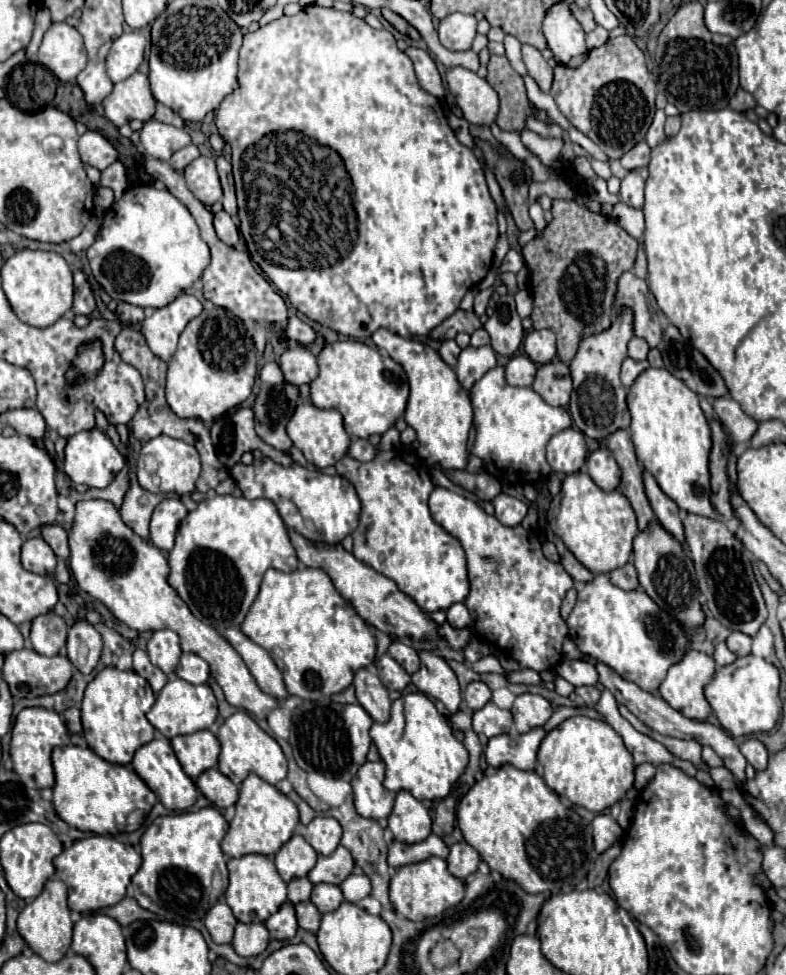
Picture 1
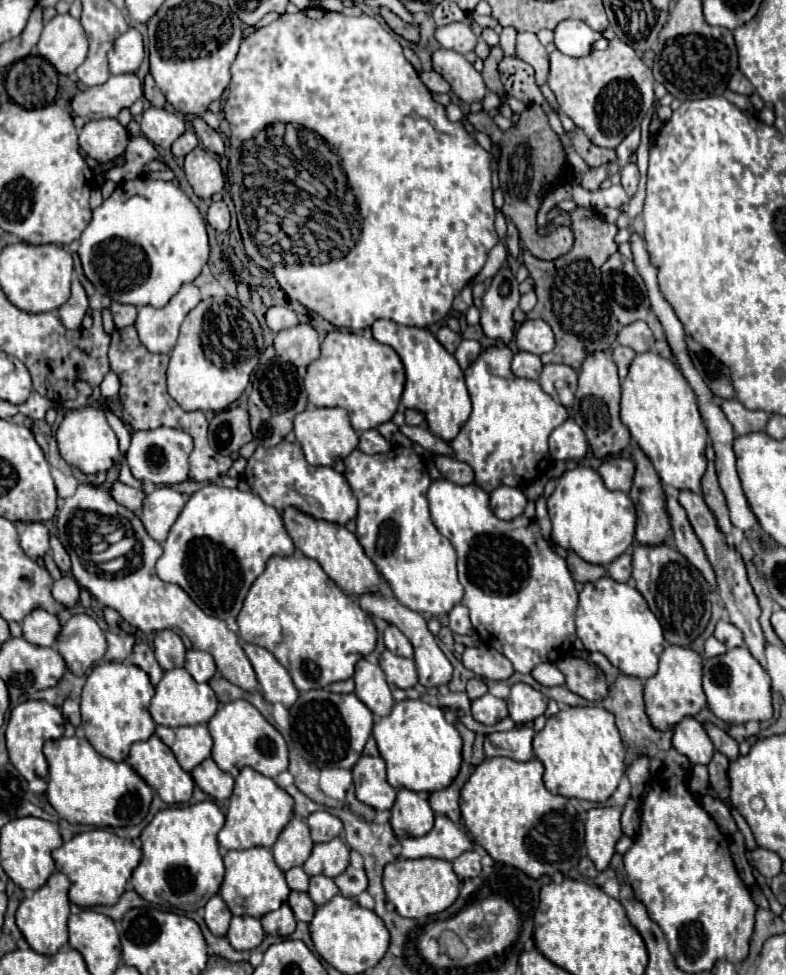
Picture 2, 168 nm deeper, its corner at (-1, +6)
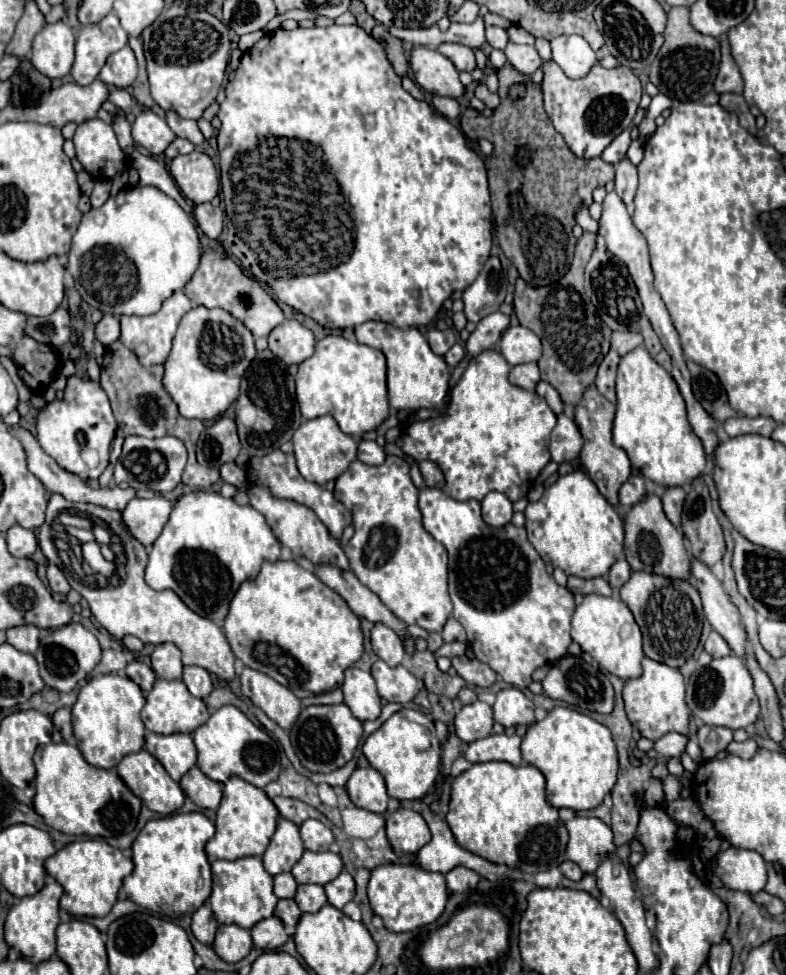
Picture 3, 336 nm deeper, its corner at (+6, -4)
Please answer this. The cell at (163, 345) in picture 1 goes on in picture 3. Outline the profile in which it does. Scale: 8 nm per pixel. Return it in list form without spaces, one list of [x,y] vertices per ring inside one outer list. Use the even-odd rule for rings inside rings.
[[[183,290],[173,292],[171,298],[167,298],[157,314],[151,316],[123,316],[121,318],[121,342],[133,350],[143,366],[153,366],[153,364],[163,364],[171,352],[171,340],[175,336],[177,324],[183,314],[187,314],[193,308],[191,300],[187,300]]]

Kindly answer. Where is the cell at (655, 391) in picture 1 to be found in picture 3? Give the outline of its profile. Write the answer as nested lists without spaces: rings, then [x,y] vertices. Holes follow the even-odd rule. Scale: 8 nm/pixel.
[[[643,346],[625,354],[619,362],[613,444],[627,452],[633,468],[661,488],[691,484],[701,476],[707,462],[701,440],[687,422],[685,402],[675,380]]]

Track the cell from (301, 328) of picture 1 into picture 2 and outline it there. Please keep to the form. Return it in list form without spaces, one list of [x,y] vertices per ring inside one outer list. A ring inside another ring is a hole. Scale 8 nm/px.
[[[270,306],[270,308],[266,308],[266,326],[272,332],[282,330],[282,326],[294,326],[294,322],[298,322],[294,310],[290,310],[286,306]]]

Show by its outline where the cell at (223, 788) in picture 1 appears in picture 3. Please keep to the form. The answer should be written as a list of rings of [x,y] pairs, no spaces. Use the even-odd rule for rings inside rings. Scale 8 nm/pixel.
[[[197,766],[191,768],[183,778],[181,778],[181,788],[183,792],[199,806],[199,808],[209,808],[209,810],[217,810],[223,798],[223,790],[221,784],[207,778]]]

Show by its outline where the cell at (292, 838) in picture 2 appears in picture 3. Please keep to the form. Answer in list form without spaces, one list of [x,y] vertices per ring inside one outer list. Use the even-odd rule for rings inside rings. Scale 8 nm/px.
[[[281,818],[269,848],[263,854],[263,866],[273,876],[281,872],[289,872],[299,862],[303,852],[305,848],[299,836],[299,828],[293,822]]]

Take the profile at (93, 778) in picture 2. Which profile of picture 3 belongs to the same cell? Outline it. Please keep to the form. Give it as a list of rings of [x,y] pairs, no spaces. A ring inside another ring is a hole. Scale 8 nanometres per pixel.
[[[47,744],[39,746],[33,756],[37,768],[37,794],[35,812],[43,816],[45,824],[75,836],[111,838],[133,832],[141,810],[141,800],[131,794],[119,774],[103,768],[95,768],[85,762],[77,746],[71,744]]]

